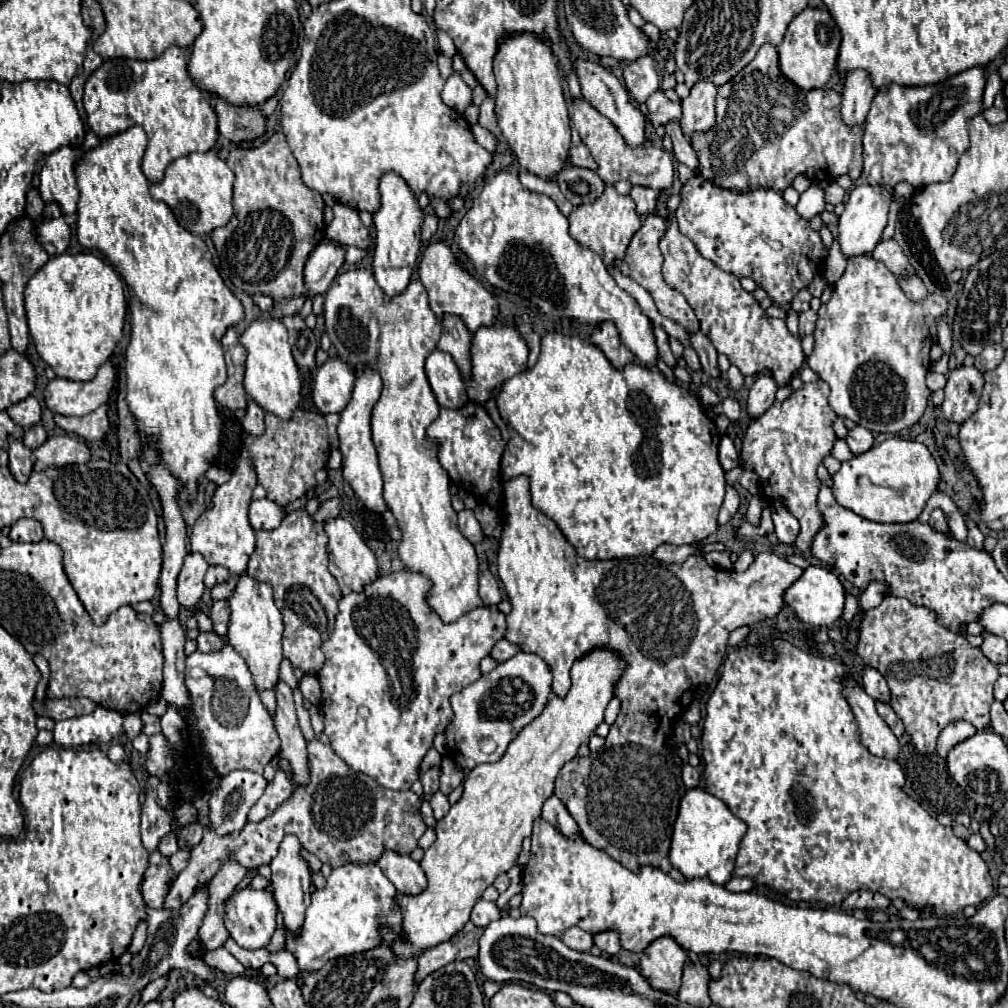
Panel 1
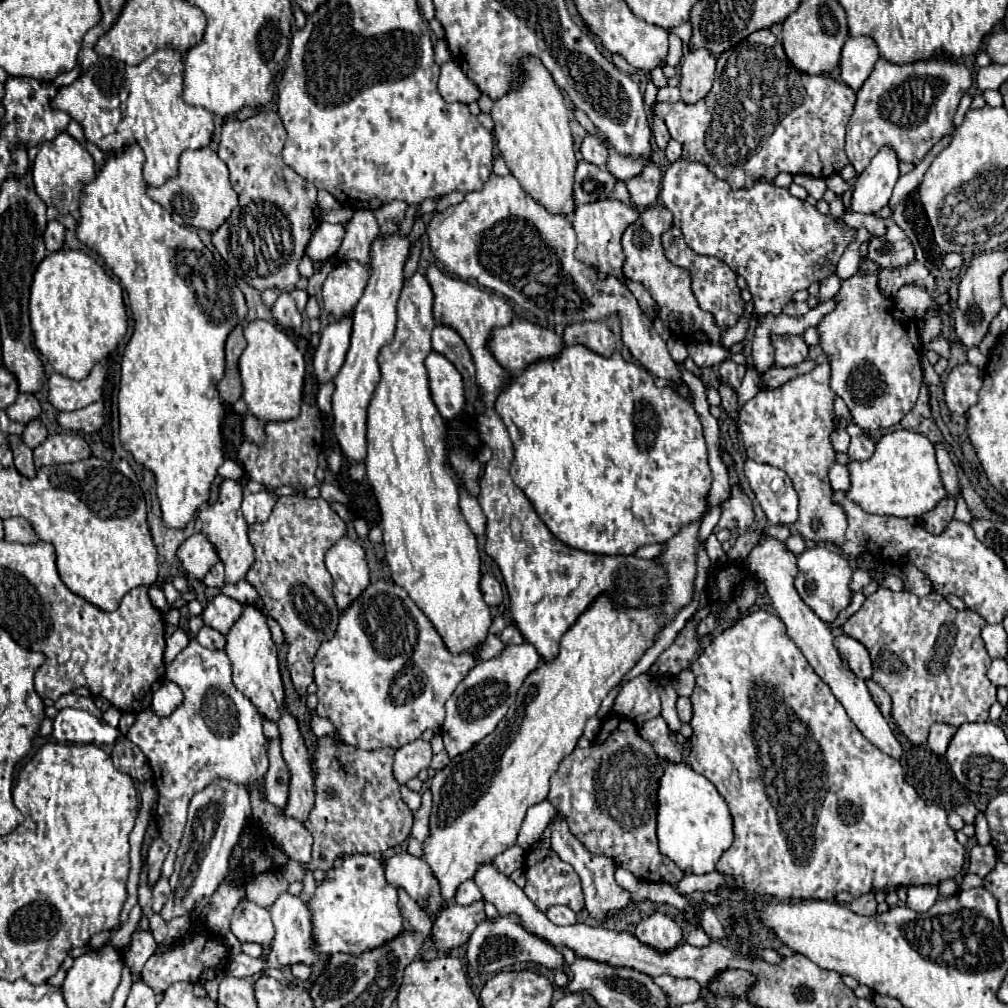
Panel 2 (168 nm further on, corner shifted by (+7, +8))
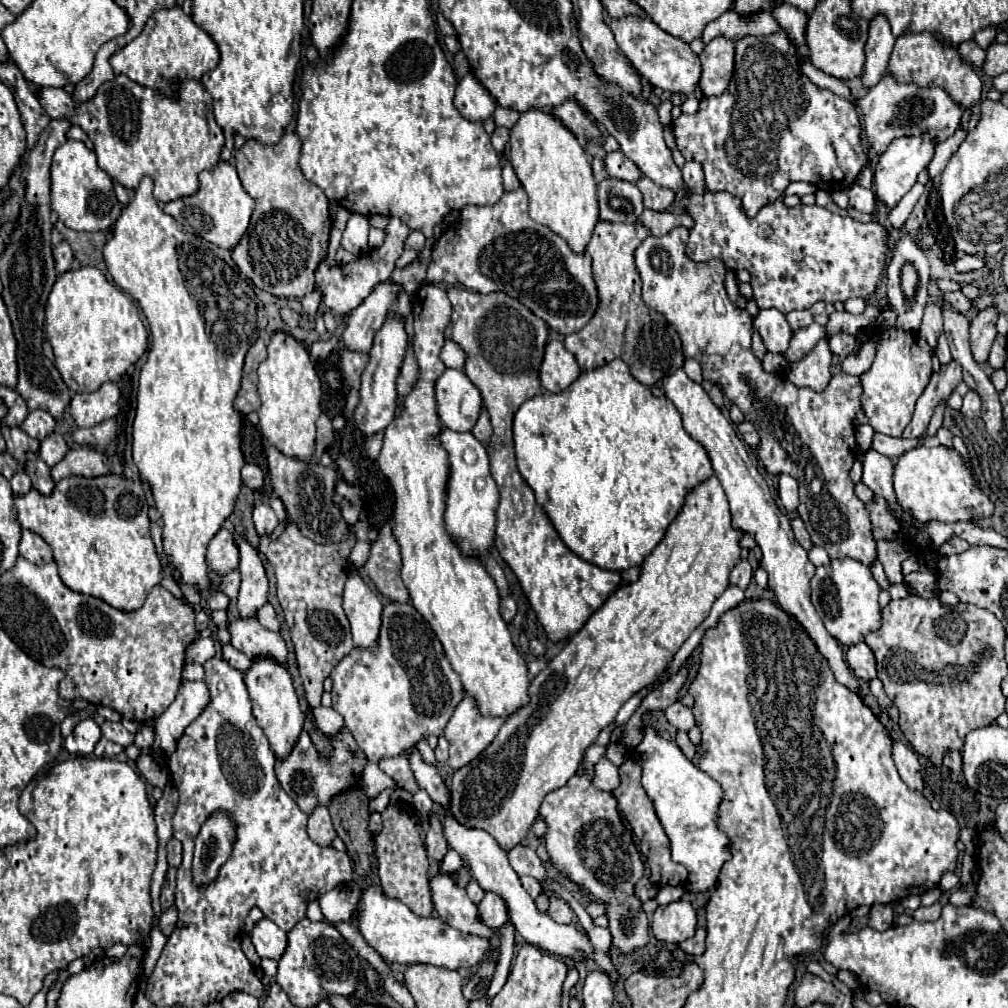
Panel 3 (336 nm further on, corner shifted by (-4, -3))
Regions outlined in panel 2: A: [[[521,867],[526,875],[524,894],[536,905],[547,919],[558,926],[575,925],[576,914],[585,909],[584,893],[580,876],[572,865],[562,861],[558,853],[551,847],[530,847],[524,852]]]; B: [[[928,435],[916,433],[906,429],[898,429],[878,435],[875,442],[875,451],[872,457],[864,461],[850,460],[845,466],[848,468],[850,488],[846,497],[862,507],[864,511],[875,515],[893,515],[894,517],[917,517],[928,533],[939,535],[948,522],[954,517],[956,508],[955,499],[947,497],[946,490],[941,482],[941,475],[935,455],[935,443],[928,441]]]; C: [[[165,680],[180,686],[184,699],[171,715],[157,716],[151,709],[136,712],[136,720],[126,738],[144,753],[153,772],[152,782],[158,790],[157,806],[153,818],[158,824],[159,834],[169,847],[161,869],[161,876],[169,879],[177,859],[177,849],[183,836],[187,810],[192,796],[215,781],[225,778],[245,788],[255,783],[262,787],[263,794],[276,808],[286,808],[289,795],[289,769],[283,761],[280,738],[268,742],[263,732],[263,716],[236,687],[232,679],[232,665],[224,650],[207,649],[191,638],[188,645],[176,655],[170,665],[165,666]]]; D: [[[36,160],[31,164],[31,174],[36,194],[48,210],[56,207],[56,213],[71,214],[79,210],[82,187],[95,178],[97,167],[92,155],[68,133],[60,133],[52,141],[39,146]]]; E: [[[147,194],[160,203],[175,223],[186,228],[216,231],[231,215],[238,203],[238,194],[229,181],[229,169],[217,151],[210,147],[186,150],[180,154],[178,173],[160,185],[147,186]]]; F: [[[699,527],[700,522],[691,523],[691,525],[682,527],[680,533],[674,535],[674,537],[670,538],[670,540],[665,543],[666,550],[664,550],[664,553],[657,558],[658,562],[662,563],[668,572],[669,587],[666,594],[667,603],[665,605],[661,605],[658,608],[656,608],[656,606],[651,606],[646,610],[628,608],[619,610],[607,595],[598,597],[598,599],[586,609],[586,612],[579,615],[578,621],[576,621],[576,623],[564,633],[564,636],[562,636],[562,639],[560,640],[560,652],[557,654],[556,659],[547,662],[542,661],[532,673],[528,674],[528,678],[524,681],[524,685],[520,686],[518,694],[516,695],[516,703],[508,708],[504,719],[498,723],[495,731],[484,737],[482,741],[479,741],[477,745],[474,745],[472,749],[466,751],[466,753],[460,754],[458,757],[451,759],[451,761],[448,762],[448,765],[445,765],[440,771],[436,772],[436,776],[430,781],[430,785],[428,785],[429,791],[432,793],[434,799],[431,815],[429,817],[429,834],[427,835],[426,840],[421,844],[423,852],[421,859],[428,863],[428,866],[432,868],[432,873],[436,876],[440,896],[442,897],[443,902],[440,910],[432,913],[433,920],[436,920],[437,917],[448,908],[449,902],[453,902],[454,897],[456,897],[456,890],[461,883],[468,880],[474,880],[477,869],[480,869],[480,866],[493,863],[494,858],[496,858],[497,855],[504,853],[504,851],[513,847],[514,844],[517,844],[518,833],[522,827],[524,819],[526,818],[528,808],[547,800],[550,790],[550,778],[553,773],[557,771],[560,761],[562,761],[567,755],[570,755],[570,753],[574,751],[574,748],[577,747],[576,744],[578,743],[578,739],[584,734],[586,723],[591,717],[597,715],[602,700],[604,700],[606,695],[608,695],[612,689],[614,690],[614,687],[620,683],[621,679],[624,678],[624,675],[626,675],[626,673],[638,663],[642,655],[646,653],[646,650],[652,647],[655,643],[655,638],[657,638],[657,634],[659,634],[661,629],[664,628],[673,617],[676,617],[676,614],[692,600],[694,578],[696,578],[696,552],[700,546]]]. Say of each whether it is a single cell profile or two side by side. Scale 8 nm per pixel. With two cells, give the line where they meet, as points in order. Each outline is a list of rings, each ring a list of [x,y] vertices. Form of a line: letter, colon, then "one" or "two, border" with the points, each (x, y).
A: two, border (544, 913), (551, 906), (560, 904), (571, 908), (576, 913)
B: two, border (946, 497), (932, 508), (918, 517)
C: two, border (269, 742), (266, 750), (268, 766), (262, 777), (262, 786)
D: one
E: one
F: one

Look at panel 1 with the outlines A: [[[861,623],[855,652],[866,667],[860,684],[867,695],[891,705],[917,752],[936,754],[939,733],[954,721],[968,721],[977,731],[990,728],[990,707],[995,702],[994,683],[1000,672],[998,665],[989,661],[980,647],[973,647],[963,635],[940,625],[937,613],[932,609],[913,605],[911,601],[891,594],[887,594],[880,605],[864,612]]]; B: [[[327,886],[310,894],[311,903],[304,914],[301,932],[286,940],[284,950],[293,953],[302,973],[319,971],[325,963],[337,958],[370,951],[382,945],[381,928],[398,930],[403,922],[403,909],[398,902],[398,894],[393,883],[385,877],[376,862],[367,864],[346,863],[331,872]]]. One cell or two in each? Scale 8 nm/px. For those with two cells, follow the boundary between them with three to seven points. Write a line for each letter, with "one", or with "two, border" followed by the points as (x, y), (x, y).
A: two, border (866, 666), (872, 666), (886, 681), (890, 690), (889, 702)
B: one

